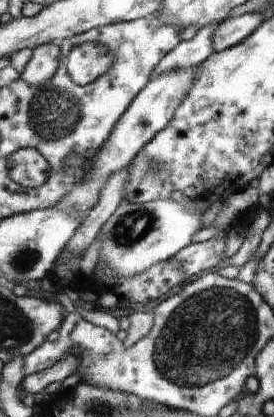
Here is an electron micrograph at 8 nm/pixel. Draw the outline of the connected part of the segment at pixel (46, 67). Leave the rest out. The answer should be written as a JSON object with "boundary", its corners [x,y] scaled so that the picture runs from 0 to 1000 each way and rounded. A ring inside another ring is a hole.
{"boundary":[[[164,103],[131,113],[73,180],[77,189],[106,204],[150,206],[201,180],[215,137],[223,137],[223,110],[208,103]]]}

